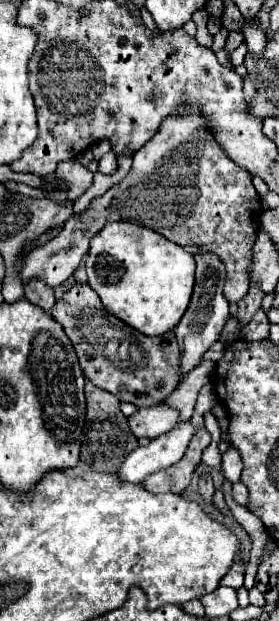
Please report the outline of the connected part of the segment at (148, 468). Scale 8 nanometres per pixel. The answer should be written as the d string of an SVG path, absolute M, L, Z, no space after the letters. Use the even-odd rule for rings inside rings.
M190 420L176 424L170 432L164 432L158 438L150 440L148 446L138 446L132 450L132 454L128 454L124 460L124 466L120 466L118 474L122 480L142 482L146 476L170 468L184 456L194 434L196 426Z

